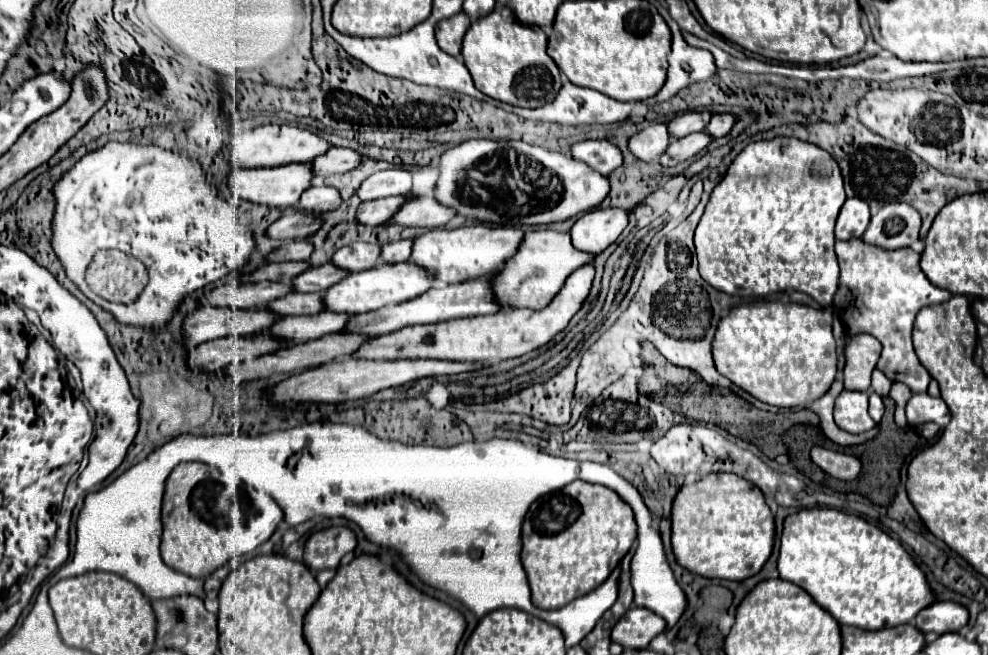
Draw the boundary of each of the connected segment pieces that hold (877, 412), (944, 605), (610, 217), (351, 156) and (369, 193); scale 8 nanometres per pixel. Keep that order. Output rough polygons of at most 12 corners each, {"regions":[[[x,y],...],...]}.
{"regions":[[[877,393],[869,395],[869,415],[875,423],[883,417],[883,401]],[[935,601],[917,613],[923,633],[951,633],[967,625],[961,603]],[[593,209],[571,227],[575,249],[599,255],[627,227],[627,211]],[[331,147],[311,161],[319,179],[345,173],[359,163],[359,153]],[[387,169],[367,177],[361,201],[405,195],[411,171]]]}

